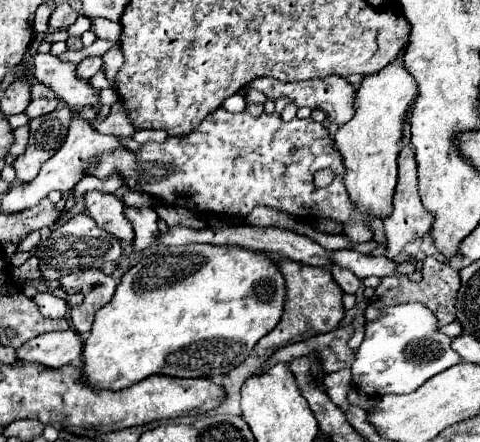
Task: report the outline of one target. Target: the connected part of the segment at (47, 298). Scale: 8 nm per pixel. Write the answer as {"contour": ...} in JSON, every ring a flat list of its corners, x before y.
{"contour":[[43,290,35,296,35,302,39,306,39,312,45,318,63,318,67,314,67,302,63,298,53,296,49,290]]}

